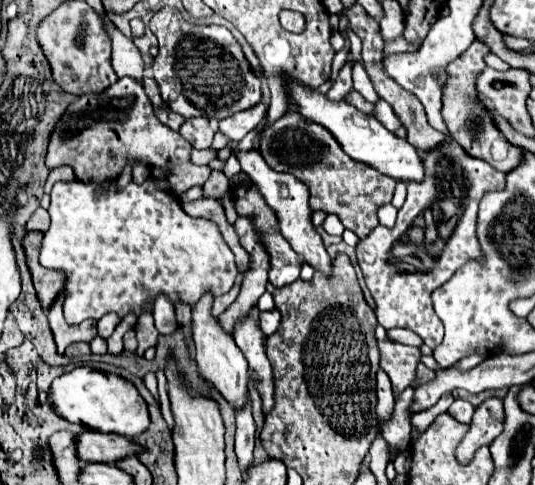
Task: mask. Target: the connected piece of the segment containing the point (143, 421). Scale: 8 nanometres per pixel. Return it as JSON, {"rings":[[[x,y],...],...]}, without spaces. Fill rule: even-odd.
{"rings":[[[89,366],[75,368],[73,372],[55,378],[51,384],[51,404],[59,410],[59,416],[73,424],[83,424],[99,432],[113,432],[127,438],[143,434],[151,422],[147,402],[129,380],[93,370]]]}

